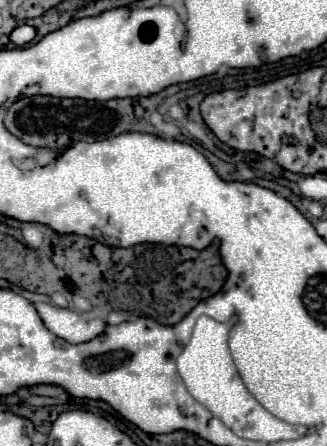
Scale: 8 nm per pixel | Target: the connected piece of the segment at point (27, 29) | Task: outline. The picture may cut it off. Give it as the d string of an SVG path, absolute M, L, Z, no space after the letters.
M22 24L22 26L16 26L10 32L10 42L16 44L16 46L26 46L34 40L34 36L36 36L36 28L32 28L28 24Z

